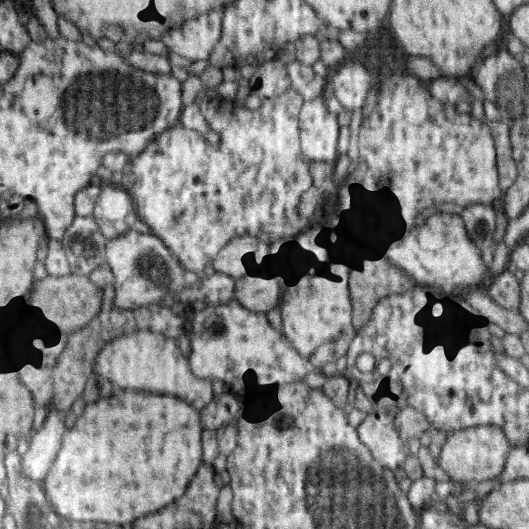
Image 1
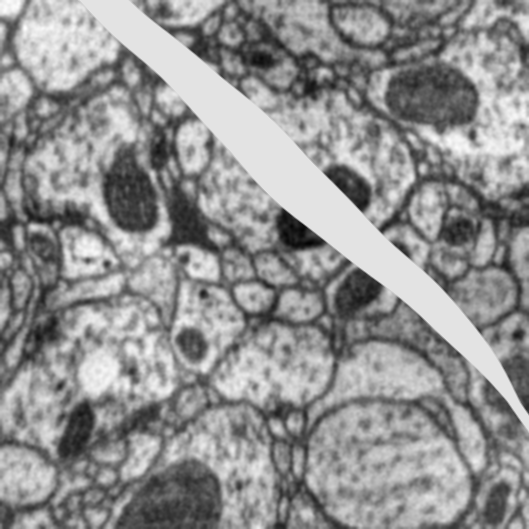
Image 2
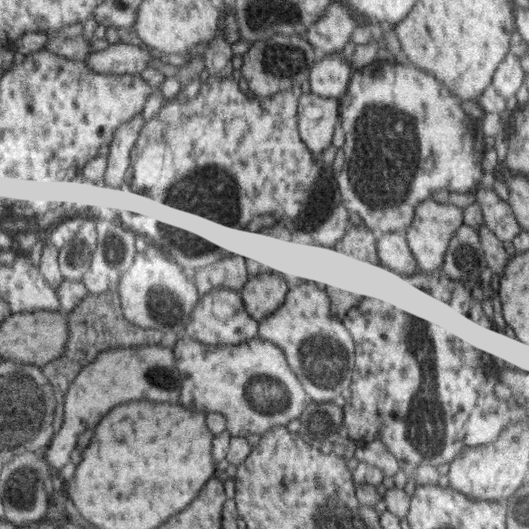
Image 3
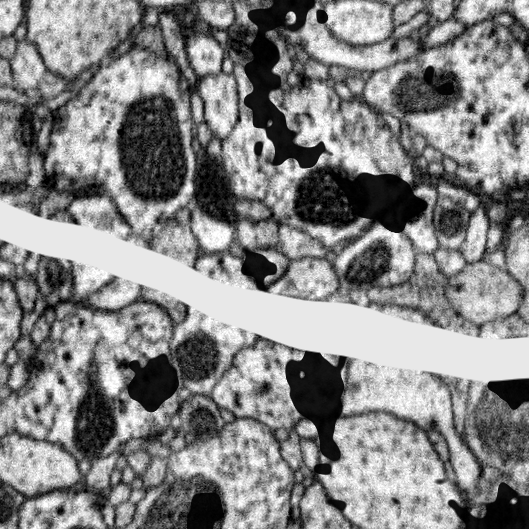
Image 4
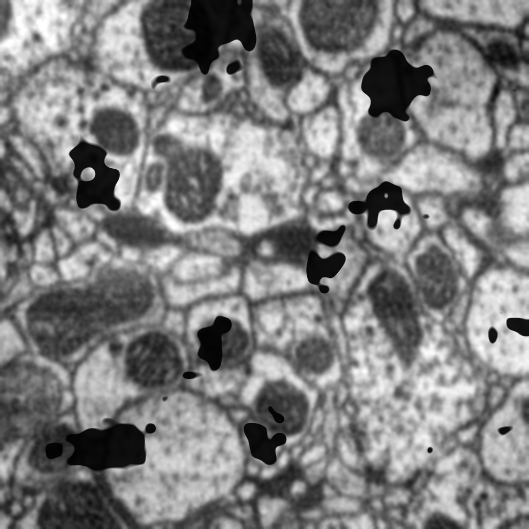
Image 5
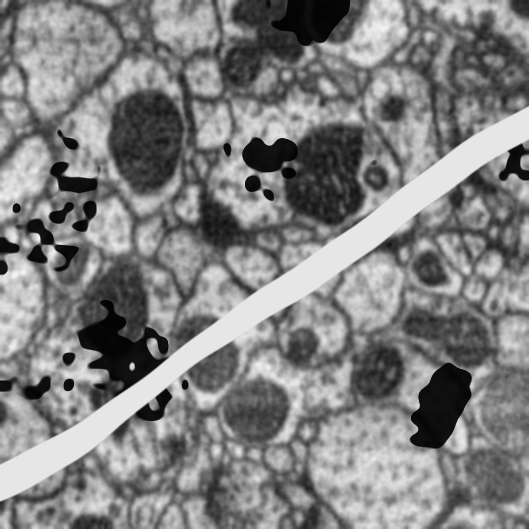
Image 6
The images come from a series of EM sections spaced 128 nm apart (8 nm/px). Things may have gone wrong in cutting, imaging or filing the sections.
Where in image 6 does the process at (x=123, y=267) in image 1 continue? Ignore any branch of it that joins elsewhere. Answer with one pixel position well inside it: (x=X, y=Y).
(x=370, y=295)

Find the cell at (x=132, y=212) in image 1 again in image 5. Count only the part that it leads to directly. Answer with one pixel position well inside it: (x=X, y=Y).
(x=92, y=257)

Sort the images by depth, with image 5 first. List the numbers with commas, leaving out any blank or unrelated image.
5, 6, 3, 4, 2, 1

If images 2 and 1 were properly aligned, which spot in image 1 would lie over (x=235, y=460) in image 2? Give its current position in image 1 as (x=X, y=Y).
(x=284, y=452)

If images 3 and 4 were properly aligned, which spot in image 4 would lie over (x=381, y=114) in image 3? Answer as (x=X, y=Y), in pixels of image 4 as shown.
(x=156, y=96)

